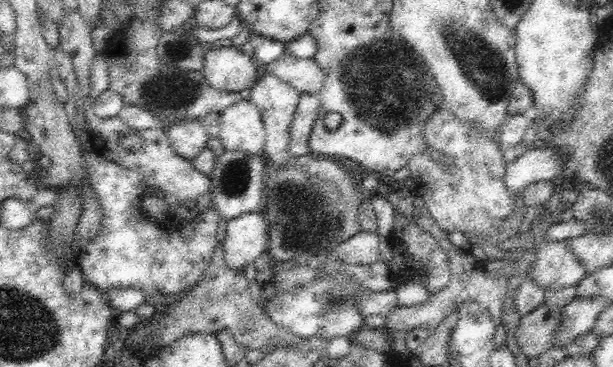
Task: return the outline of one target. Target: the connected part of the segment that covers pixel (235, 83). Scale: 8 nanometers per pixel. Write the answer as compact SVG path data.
M229 45L205 53L200 72L215 90L247 93L259 79L256 70L257 63L252 57Z

